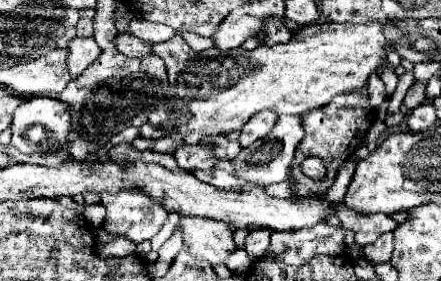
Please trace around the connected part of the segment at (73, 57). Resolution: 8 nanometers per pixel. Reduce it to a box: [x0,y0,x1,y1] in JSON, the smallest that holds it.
[67,37,101,81]

